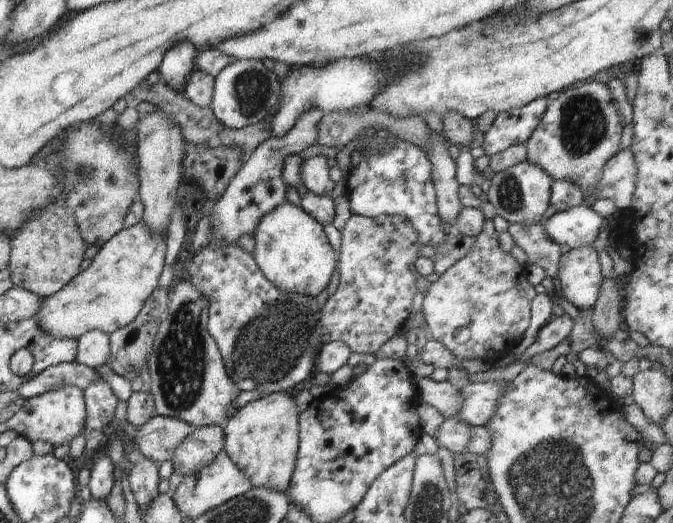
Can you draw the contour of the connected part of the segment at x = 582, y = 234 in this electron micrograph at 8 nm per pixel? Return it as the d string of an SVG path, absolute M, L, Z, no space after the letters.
M580 204L554 213L542 224L554 242L574 250L588 246L598 238L604 219L593 207Z

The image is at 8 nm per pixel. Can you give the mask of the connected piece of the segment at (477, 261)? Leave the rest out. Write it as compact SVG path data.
M484 226L482 232L475 236L472 252L445 270L425 293L421 309L429 335L462 360L476 359L490 366L508 356L516 348L531 321L531 302L537 293L529 283L528 275L526 266L517 264L510 253L506 254L500 249L498 234L486 231Z

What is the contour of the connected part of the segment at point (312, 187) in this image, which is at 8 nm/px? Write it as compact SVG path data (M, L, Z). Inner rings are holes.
M322 156L306 158L301 166L301 175L304 186L308 188L309 192L332 199L335 182L330 179L328 174L330 167L326 163L327 159Z

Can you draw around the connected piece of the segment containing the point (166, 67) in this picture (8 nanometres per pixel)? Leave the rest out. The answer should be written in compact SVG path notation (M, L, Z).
M179 42L164 55L162 64L157 68L161 80L170 88L182 93L185 91L189 74L196 70L197 50L193 44Z

